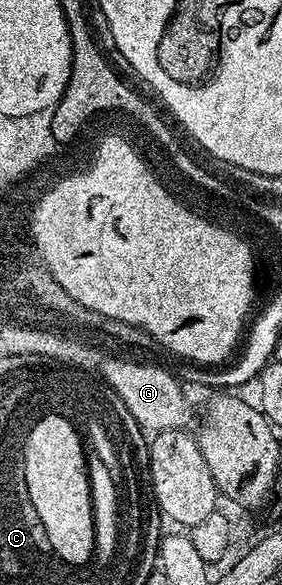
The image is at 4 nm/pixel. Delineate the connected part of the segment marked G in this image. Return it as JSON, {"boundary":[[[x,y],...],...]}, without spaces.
{"boundary":[[[118,359],[101,373],[107,381],[108,389],[124,401],[136,423],[146,431],[163,429],[182,429],[186,421],[186,397],[178,386],[178,381],[166,369],[158,365],[141,365],[138,361]]]}

